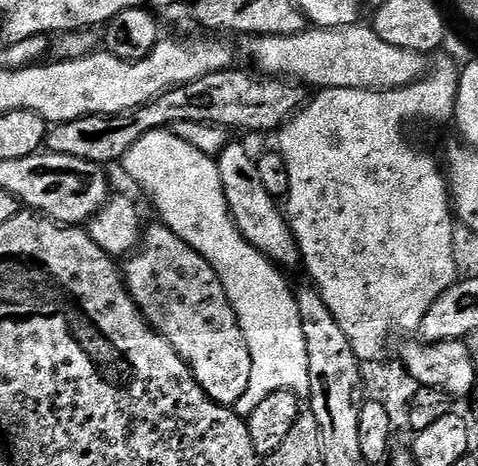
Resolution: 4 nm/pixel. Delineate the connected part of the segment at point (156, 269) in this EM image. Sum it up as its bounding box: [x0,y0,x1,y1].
[122,224,250,407]

